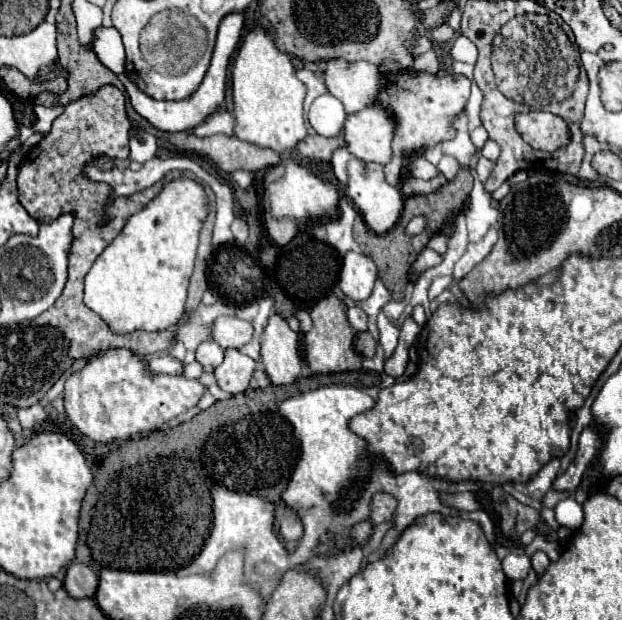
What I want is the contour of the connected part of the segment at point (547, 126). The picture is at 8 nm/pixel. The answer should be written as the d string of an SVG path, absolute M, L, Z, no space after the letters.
M528 111L516 115L514 123L523 140L535 150L553 152L569 142L568 125L558 115Z

